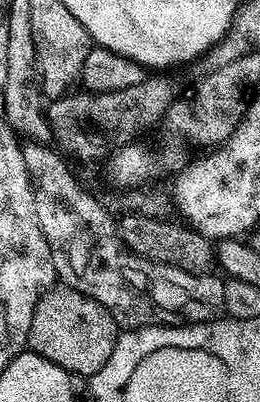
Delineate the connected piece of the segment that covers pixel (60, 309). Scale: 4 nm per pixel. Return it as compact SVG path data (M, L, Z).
M57 282L42 291L35 306L27 348L47 358L47 362L55 362L55 366L74 377L88 378L103 367L107 358L111 358L118 335L116 322L99 302L65 283Z

